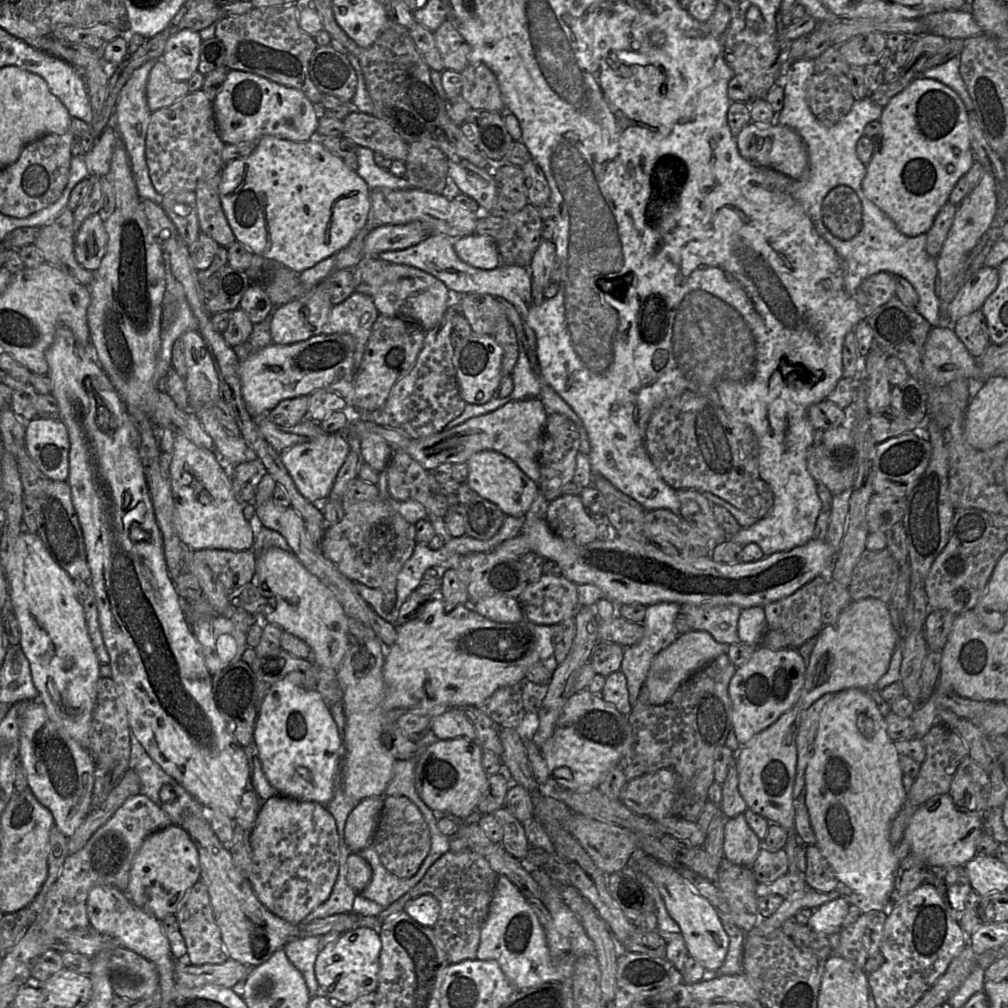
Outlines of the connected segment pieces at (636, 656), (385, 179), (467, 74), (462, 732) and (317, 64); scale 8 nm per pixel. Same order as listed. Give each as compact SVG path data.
M659 603L646 607L646 614L642 622L644 628L643 637L636 644L624 648L624 656L621 664L621 672L627 679L629 702L634 707L640 694L654 657L663 649L670 646L680 636L675 628L675 619L680 614L680 605L676 603Z
M357 146L357 173L370 189L387 187L394 190L413 188L408 180L394 176L389 170L383 169L374 162L374 152L366 147Z
M469 63L460 74L463 77L461 96L472 109L487 110L502 114L506 112L497 77L485 64Z
M450 708L442 714L430 718L430 730L439 740L458 737L476 740L476 730L472 722L460 708Z
M330 44L316 47L309 60L309 76L322 94L351 103L357 87L357 76L347 57Z

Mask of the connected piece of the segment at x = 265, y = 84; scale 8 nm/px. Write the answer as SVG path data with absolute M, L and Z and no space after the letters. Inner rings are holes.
M229 70L213 100L213 109L220 138L225 144L257 142L266 135L292 141L317 138L318 107L301 91L254 73Z

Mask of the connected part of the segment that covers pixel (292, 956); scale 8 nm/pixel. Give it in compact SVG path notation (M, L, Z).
M297 937L290 940L284 950L289 961L302 974L310 992L310 998L315 995L323 995L320 993L314 970L315 960L320 950L319 937Z

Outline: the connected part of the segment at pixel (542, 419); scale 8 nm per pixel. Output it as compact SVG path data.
M539 398L511 401L493 412L473 417L450 430L443 430L440 433L420 439L412 439L409 447L406 449L406 453L420 463L427 471L432 472L436 467L444 463L466 463L473 454L480 451L496 451L514 461L526 475L538 483L540 479L538 459L547 417L545 407Z

